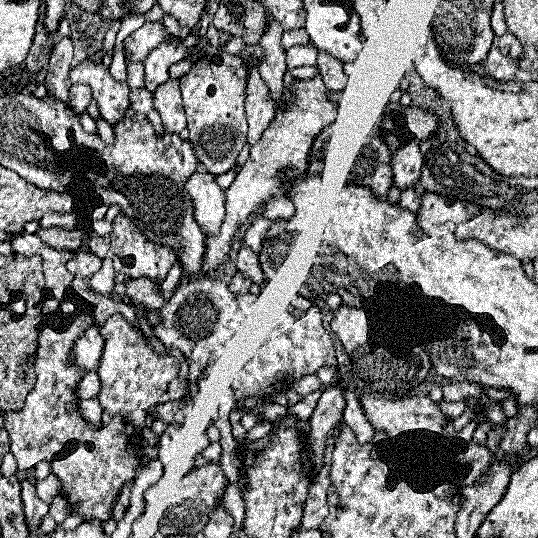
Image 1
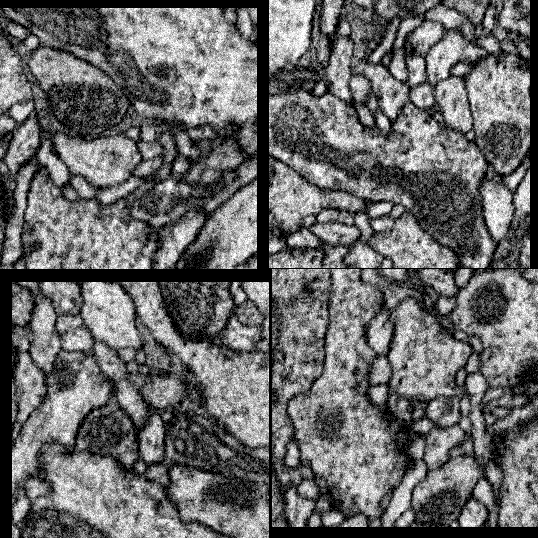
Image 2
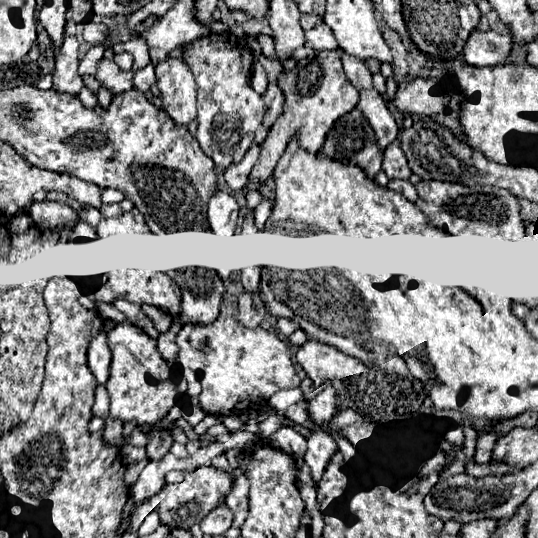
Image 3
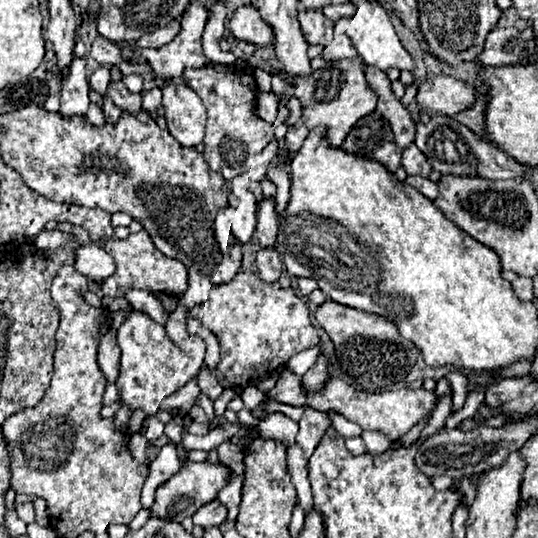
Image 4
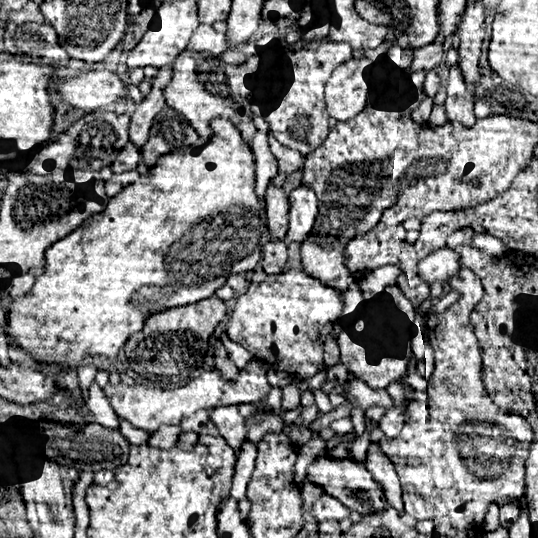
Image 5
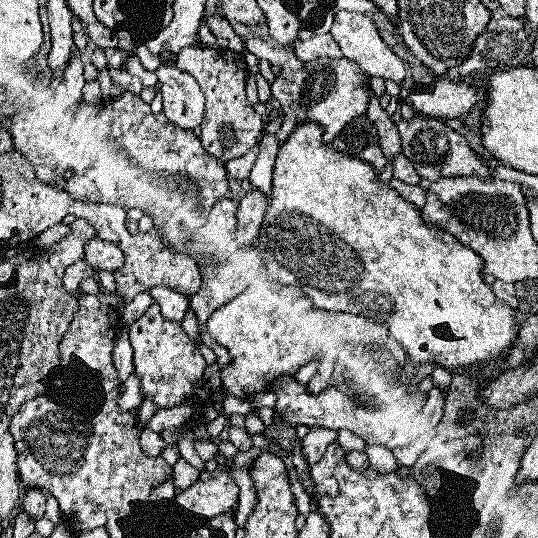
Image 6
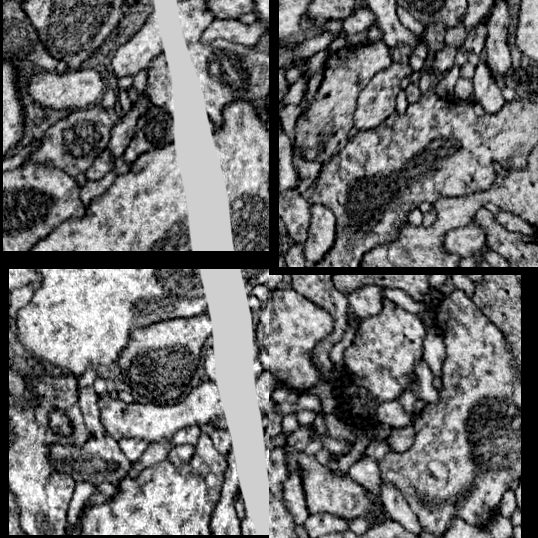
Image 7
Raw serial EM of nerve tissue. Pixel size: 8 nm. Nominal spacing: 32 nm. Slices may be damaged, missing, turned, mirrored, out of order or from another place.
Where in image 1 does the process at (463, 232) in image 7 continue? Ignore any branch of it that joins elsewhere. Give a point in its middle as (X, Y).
(85, 264)

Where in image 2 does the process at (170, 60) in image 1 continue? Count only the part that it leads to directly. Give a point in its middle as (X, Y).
(454, 47)

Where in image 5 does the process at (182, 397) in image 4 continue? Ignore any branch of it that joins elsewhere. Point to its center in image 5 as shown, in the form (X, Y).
(360, 395)

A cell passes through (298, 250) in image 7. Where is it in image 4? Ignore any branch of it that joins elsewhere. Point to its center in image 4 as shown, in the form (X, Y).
(269, 264)

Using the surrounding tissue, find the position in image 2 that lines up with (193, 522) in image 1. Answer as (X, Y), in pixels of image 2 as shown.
(447, 513)

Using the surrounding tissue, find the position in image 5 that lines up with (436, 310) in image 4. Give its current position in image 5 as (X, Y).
(105, 305)

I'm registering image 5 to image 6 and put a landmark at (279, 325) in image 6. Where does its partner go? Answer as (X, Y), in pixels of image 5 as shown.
(266, 306)

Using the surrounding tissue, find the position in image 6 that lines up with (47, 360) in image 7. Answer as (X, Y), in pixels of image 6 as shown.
(480, 355)

